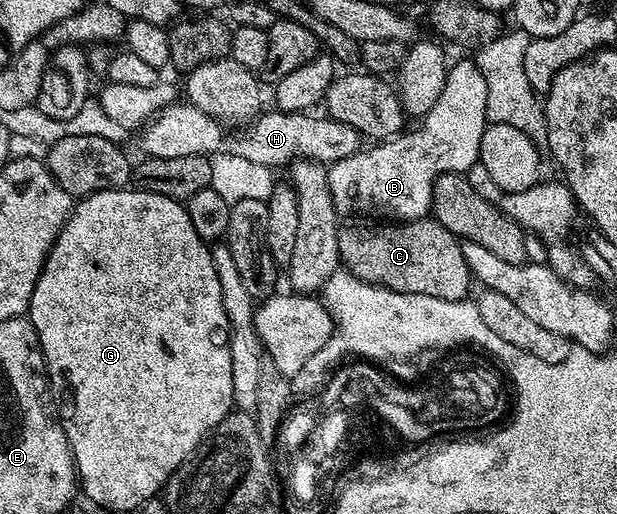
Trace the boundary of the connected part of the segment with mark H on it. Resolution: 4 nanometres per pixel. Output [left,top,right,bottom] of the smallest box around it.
[141,102,364,170]

